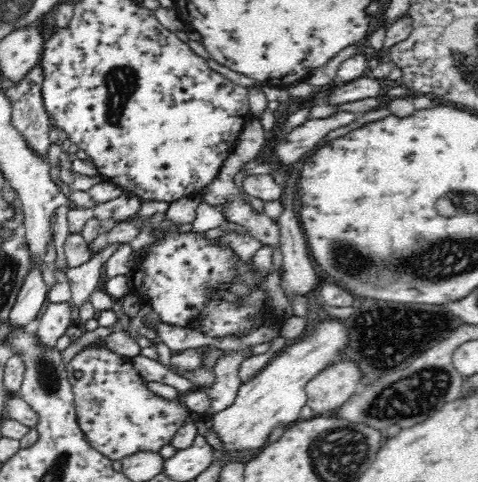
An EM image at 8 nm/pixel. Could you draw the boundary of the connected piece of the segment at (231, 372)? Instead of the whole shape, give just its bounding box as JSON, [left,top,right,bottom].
[203,346,255,419]

